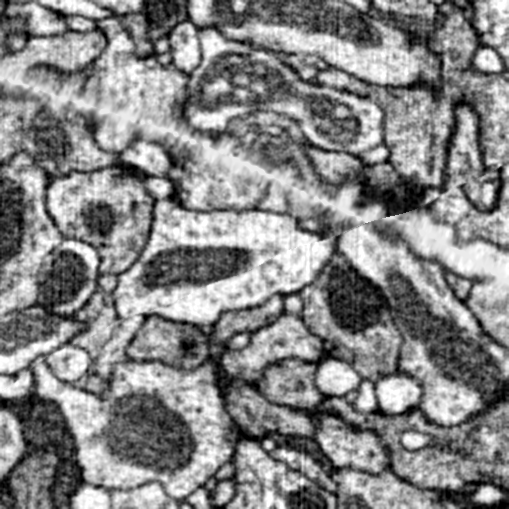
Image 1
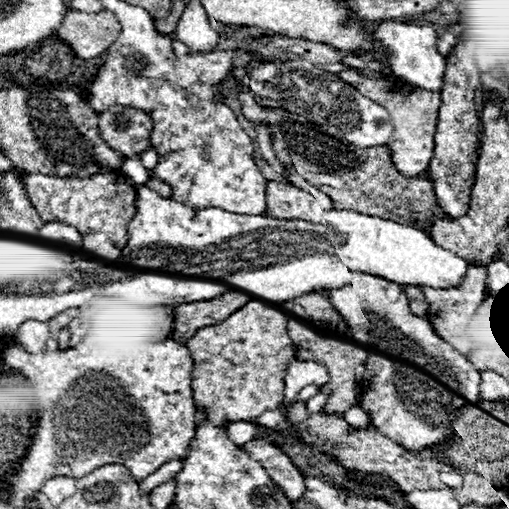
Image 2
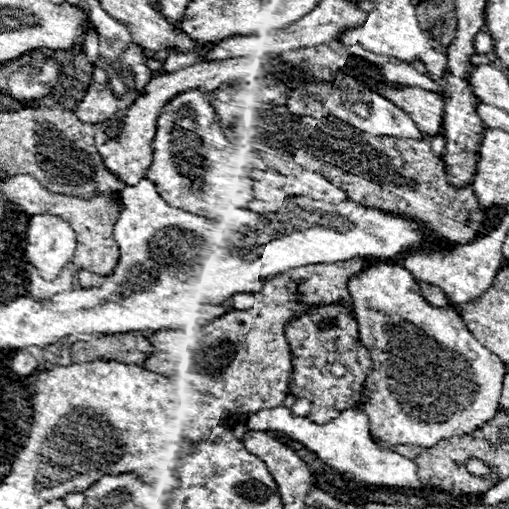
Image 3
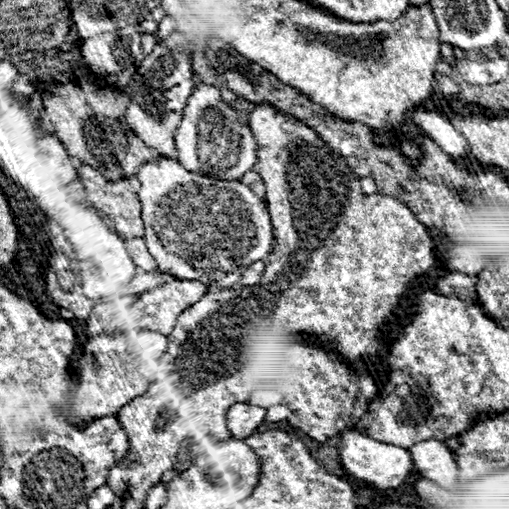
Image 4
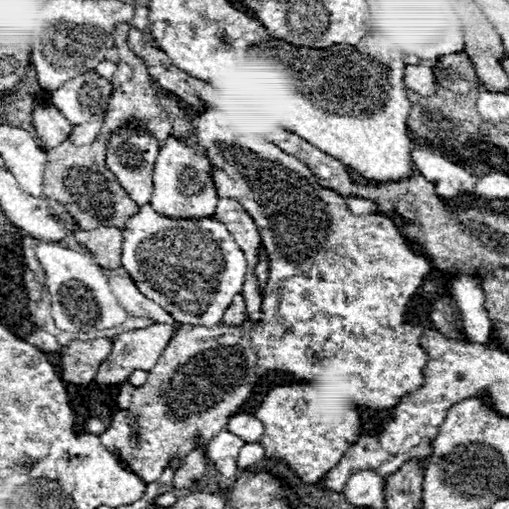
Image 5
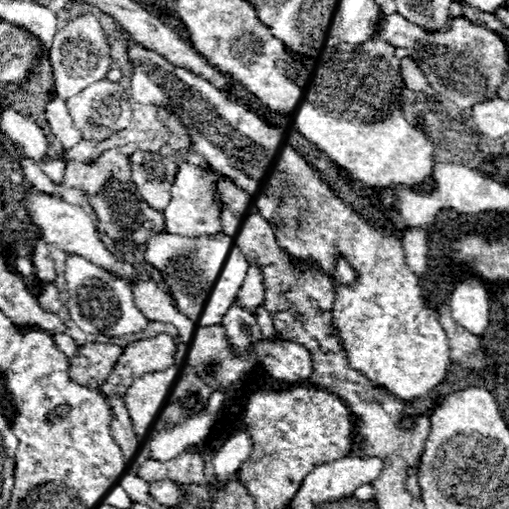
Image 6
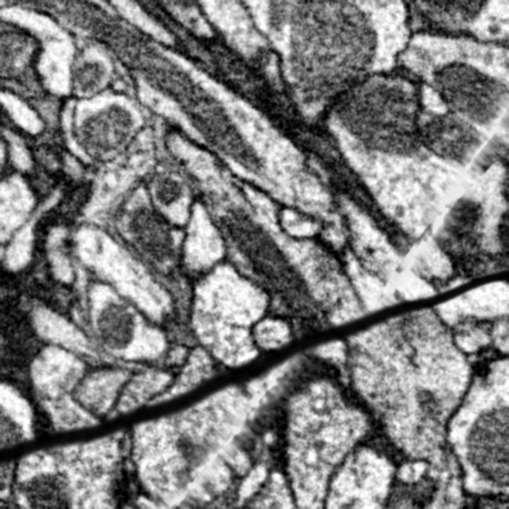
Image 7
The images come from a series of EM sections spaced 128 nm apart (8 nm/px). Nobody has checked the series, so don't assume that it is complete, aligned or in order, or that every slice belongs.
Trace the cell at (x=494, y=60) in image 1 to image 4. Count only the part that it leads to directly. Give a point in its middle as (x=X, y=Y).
(x=463, y=7)

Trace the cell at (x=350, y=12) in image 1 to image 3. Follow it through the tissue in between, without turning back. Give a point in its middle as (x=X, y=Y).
(x=211, y=19)

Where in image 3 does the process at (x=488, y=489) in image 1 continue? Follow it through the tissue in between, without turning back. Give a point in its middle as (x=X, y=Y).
(x=345, y=444)

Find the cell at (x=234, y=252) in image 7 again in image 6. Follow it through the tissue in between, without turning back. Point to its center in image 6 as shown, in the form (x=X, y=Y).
(x=300, y=302)

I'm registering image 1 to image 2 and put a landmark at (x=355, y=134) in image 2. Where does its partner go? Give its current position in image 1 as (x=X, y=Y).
(x=357, y=140)

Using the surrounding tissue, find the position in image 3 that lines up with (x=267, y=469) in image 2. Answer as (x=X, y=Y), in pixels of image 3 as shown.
(x=268, y=462)

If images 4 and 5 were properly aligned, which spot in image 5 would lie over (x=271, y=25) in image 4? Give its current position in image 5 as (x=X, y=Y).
(x=237, y=54)

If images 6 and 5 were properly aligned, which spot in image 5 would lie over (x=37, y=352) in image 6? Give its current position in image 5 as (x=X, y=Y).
(x=23, y=354)

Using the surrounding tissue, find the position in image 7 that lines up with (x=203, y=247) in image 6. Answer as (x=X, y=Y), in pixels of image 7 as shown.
(x=217, y=263)

